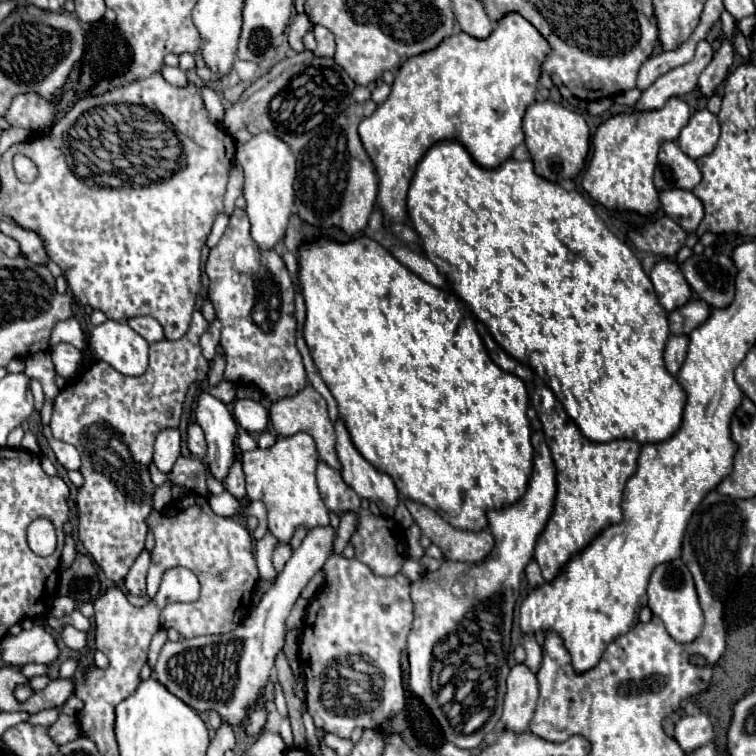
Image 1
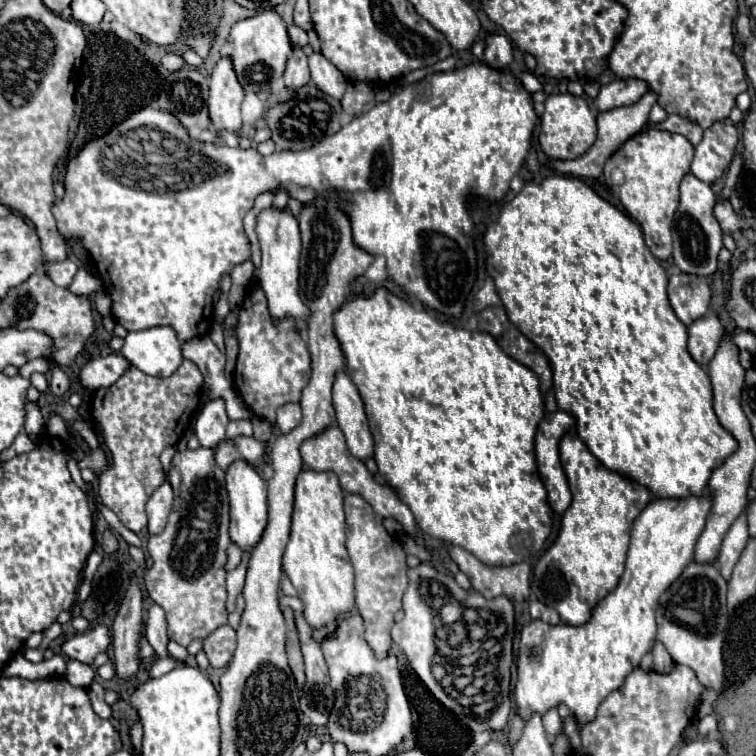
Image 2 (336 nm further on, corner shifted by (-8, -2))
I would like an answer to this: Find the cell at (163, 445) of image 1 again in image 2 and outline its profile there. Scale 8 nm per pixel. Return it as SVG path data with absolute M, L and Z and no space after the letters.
M168 482L162 484L152 494L152 498L148 500L146 514L148 514L148 530L150 530L150 536L152 534L160 534L160 530L164 530L166 520L168 520L168 514L172 510L172 502L174 502L174 492L172 492L172 486Z

